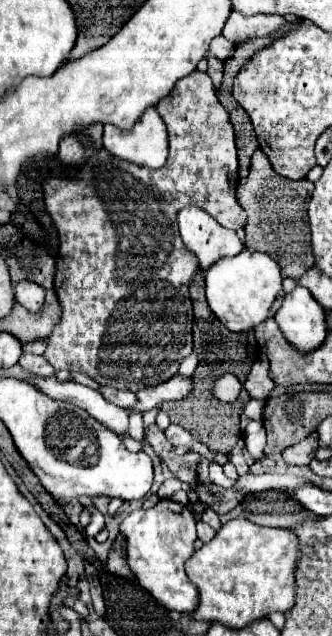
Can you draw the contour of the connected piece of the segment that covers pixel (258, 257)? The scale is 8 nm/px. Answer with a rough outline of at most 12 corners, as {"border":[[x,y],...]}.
{"border":[[244,248],[204,276],[210,310],[232,332],[274,314],[282,274]]}

